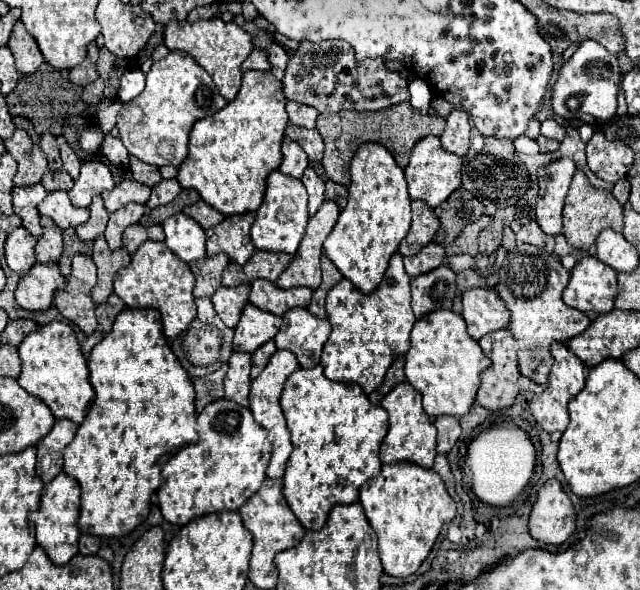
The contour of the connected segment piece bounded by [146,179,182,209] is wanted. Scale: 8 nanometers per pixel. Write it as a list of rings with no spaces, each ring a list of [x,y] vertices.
[[[162,179],[154,189],[152,189],[152,197],[148,199],[148,207],[154,209],[154,207],[160,207],[160,205],[166,205],[170,203],[178,193],[180,193],[180,183],[176,179]]]

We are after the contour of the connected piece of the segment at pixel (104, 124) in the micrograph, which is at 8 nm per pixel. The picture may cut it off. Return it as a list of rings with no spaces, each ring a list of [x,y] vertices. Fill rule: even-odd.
[[[114,101],[114,103],[110,103],[106,109],[98,111],[96,117],[98,117],[98,123],[100,123],[100,127],[102,127],[102,131],[104,131],[106,135],[116,127],[116,117],[118,117],[120,109],[122,109],[122,103],[120,103],[120,101]]]

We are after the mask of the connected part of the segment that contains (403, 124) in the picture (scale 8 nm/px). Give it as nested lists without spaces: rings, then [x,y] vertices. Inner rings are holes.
[[[400,103],[400,105],[394,105],[394,107],[388,107],[388,109],[382,109],[382,111],[340,111],[336,115],[326,115],[326,113],[320,113],[318,119],[316,119],[316,129],[320,131],[322,139],[324,139],[324,145],[326,145],[326,151],[324,151],[324,159],[322,159],[322,167],[326,171],[326,177],[334,183],[340,183],[340,185],[348,185],[348,171],[346,167],[350,165],[350,159],[352,155],[358,151],[358,147],[362,143],[380,143],[384,145],[396,159],[396,163],[404,169],[408,165],[408,157],[410,157],[410,151],[412,147],[428,137],[428,135],[442,135],[444,133],[444,117],[440,115],[422,115],[418,109],[414,109],[410,103]]]

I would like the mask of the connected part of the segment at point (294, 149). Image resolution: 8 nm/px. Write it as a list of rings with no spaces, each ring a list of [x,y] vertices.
[[[284,137],[284,141],[282,141],[282,155],[284,155],[284,159],[282,159],[280,171],[284,175],[300,179],[304,169],[308,167],[308,155],[290,137]]]

